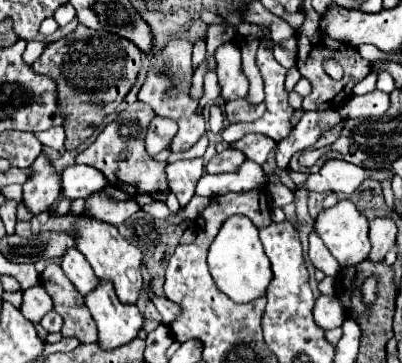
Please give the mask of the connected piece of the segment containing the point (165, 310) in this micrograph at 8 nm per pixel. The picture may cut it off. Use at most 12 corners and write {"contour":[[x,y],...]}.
{"contour":[[153,296],[155,308],[163,316],[163,324],[181,314],[179,306],[163,296]]}

